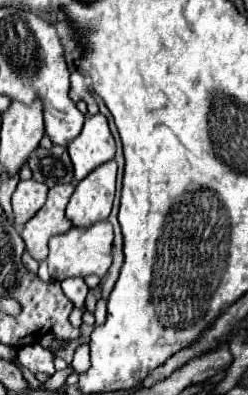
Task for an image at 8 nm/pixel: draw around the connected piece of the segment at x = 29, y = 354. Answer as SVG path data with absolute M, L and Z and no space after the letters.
M23 346L19 350L19 362L29 368L33 374L37 372L47 372L53 376L53 352L41 346Z

